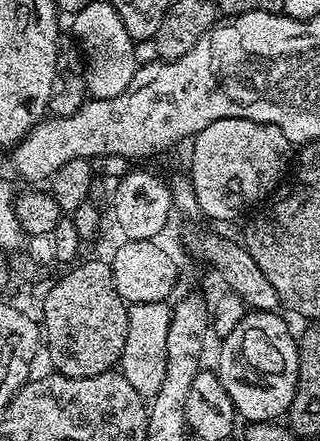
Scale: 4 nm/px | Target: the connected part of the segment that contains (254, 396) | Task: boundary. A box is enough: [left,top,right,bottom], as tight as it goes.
[218,310,300,424]

